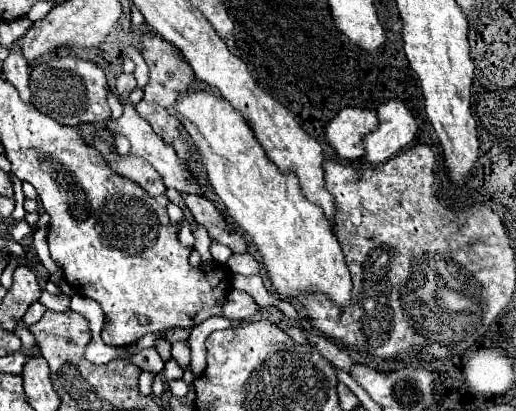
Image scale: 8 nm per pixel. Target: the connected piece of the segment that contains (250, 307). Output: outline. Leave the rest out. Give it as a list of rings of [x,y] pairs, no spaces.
[[[230,291],[228,295],[228,303],[224,309],[224,317],[226,319],[248,319],[252,315],[256,315],[262,307],[252,299],[252,295],[248,295],[246,291]]]

